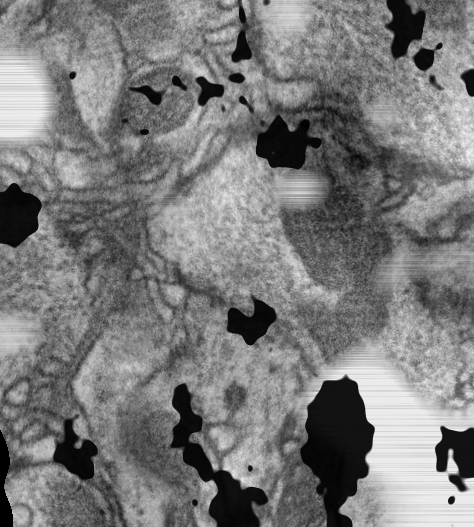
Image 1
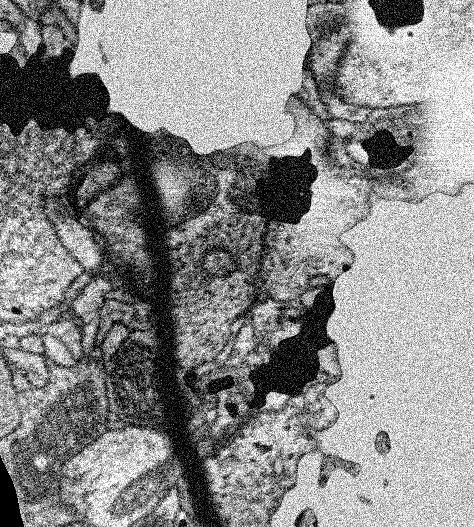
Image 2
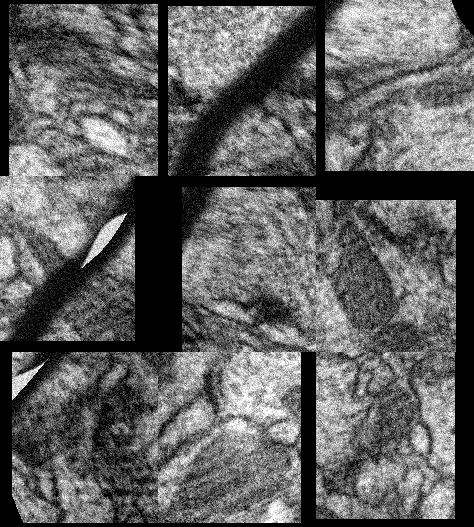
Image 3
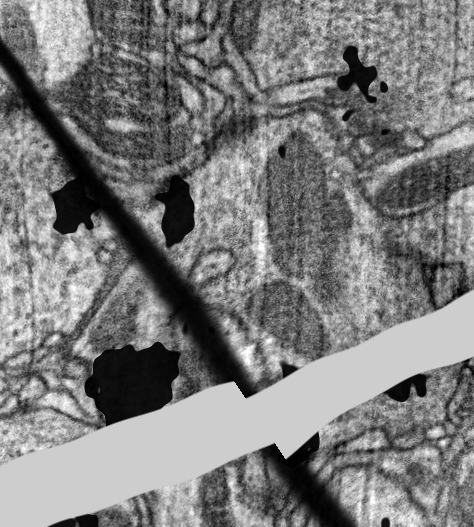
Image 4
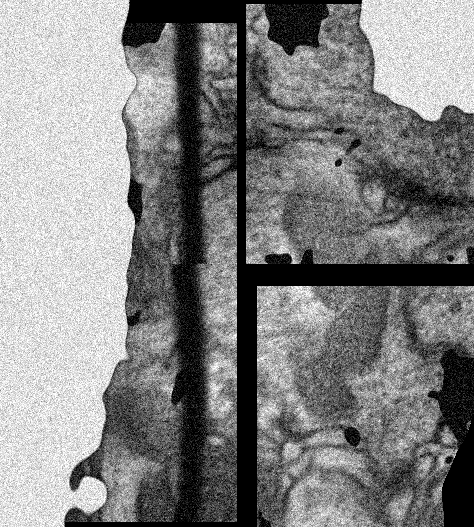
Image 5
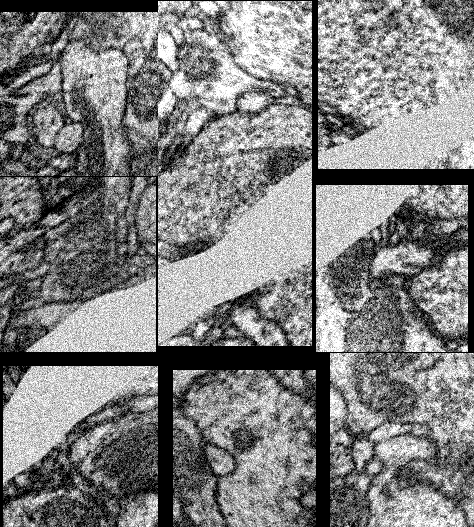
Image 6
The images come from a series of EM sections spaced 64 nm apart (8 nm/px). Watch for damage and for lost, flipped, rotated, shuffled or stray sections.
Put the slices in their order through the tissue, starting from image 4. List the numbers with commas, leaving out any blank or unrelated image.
4, 2, 1, 5, 6, 3

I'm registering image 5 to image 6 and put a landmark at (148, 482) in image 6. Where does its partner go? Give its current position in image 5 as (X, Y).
(140, 450)

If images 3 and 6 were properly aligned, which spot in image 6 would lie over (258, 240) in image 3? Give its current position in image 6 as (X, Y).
(217, 190)

